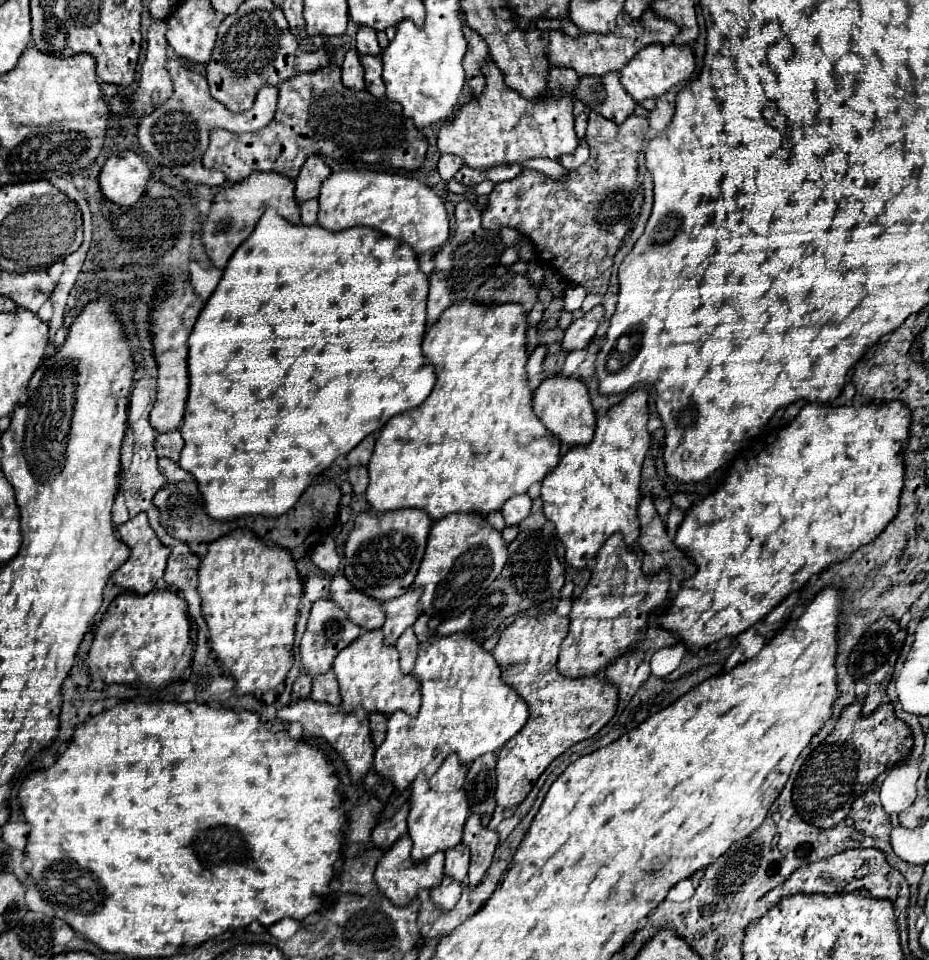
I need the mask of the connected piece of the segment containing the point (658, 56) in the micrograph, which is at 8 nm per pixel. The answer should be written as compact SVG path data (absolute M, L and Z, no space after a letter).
M649 45L645 49L641 49L623 69L621 69L621 83L625 87L625 91L637 101L645 101L649 97L661 97L663 93L667 93L673 85L689 79L695 71L695 55L689 47L677 47L677 45L669 45L669 47L661 47L661 45Z

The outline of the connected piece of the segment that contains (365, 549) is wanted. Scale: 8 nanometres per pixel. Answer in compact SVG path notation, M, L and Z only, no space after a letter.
M397 511L397 515L361 513L345 543L343 575L357 591L377 601L389 601L405 595L411 589L423 559L431 525L433 521L423 511Z

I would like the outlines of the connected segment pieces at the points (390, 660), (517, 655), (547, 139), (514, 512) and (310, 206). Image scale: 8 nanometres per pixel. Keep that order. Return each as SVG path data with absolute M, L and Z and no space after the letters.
M367 631L359 635L345 651L333 661L333 673L339 679L341 687L341 707L343 711L353 711L355 707L363 707L367 713L383 713L393 715L395 711L405 711L407 715L417 715L421 705L419 683L413 675L401 673L399 655L395 647L387 647L383 643L381 631Z
M555 613L541 617L517 617L505 627L495 647L495 661L501 665L503 681L513 687L529 705L525 727L501 749L495 771L495 803L501 809L517 807L533 789L549 763L571 745L593 737L603 729L617 709L617 689L599 677L567 679L557 673L559 647L569 631L569 619Z
M489 59L485 65L485 89L479 99L471 99L457 111L455 119L441 127L437 147L441 153L451 153L463 159L463 165L487 171L499 165L521 165L533 157L559 161L563 155L573 155L579 139L575 135L575 117L571 99L555 99L551 93L541 101L527 101L503 81L501 71Z
M527 493L525 495L515 495L513 499L509 499L505 503L505 507L501 509L501 513L503 513L507 525L521 523L531 513L531 499L529 499L529 495Z
M315 199L301 203L299 209L301 209L301 223L303 223L303 225L315 225L315 223L317 223L317 209L319 209L319 203L317 203Z

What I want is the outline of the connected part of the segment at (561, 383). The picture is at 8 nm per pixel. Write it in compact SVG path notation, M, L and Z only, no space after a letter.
M555 375L545 379L533 393L533 411L541 419L541 423L559 437L561 445L577 447L587 445L595 433L595 413L591 407L591 399L587 387L579 379L571 379L565 375Z

